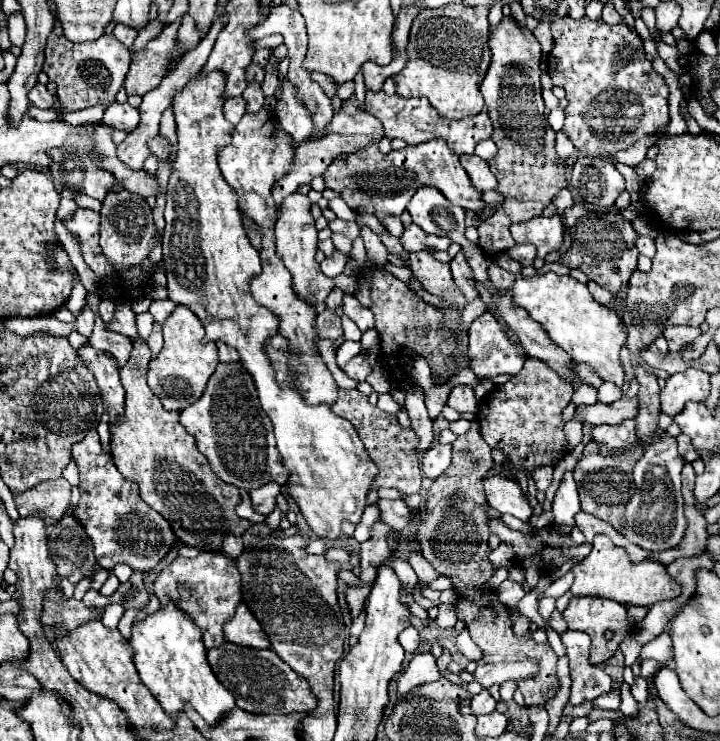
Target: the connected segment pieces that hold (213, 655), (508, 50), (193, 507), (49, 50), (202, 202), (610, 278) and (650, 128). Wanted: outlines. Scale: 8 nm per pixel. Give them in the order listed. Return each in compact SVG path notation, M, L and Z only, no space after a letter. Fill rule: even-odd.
M223 644L207 652L207 660L213 668L217 680L235 696L237 706L245 712L257 714L291 714L291 712L311 712L317 704L309 682L293 672L273 650L245 648L237 644Z
M503 16L497 26L489 28L489 48L493 52L493 60L481 84L481 94L493 120L491 140L499 148L489 166L499 180L497 192L505 196L505 202L499 204L493 216L477 228L477 246L487 256L499 256L515 246L509 226L539 216L551 198L559 190L567 188L567 180L565 166L557 162L555 132L547 122L541 98L541 44L531 30L519 26L511 16Z
M133 338L133 350L131 356L127 360L127 364L119 370L121 374L121 382L125 388L125 412L119 418L117 414L109 414L109 432L111 432L111 456L115 466L121 470L121 474L125 478L129 478L131 482L139 484L139 492L141 498L153 508L157 510L171 526L173 532L177 534L177 538L189 546L199 546L199 544L207 544L207 550L217 552L225 534L233 532L233 524L235 524L235 536L241 536L243 532L249 530L249 522L241 520L235 514L235 506L239 504L241 496L239 490L231 484L223 484L211 470L209 462L205 460L205 456L197 450L195 438L181 426L179 422L179 412L169 412L163 408L161 400L153 394L153 390L147 384L147 364L151 360L151 352L149 346L143 338Z
M103 34L91 42L71 42L65 36L49 36L45 48L43 72L57 84L57 96L63 112L83 110L97 104L111 104L117 90L123 86L125 74L131 64L131 52L113 34Z
M219 70L209 74L199 72L173 98L177 158L167 186L167 226L163 234L167 298L199 316L207 330L207 340L221 340L237 348L245 370L255 380L259 402L273 422L277 450L291 472L287 482L291 496L311 530L319 538L335 540L343 536L343 522L361 522L377 466L347 420L333 414L327 404L305 404L297 390L281 390L275 382L275 370L265 356L263 344L269 336L277 334L279 320L251 296L249 280L261 272L261 258L245 234L237 194L217 166L217 152L229 144L233 132L233 124L223 116L225 80L227 76Z
M575 204L573 208L569 208L565 212L563 224L569 230L569 234L573 236L573 248L563 258L557 252L549 254L547 262L563 262L569 268L577 268L577 270L585 272L589 280L607 288L615 296L619 292L627 290L629 276L637 268L637 256L639 256L639 252L635 248L635 240L639 236L633 230L633 226L621 214L595 216L587 208L583 208L581 204Z
M584 16L580 20L563 18L551 24L553 30L553 50L549 52L547 66L549 76L555 86L565 88L567 92L567 108L565 108L565 124L561 132L569 136L581 156L599 156L607 158L619 150L629 148L639 138L653 134L659 126L669 122L669 104L667 104L667 84L653 70L651 62L645 58L643 44L635 32L627 28L627 24L609 26L602 20L592 21Z

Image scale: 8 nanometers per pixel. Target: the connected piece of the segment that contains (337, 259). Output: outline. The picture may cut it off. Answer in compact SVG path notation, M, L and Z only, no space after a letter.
M336 249L331 258L325 258L325 260L321 262L321 272L323 272L325 276L333 278L333 276L337 276L337 274L343 272L345 264L347 264L347 257Z

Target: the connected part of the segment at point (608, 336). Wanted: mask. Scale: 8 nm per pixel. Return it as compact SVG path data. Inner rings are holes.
M553 272L535 274L531 278L519 274L511 292L515 304L525 308L529 316L549 332L549 338L569 352L577 364L589 362L605 382L623 386L625 372L619 352L627 340L627 328L615 310L593 300L587 284L581 284L571 276L557 276Z

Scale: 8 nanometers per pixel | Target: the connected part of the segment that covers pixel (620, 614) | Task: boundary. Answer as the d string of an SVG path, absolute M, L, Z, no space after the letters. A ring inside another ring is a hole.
M597 596L571 598L571 602L569 602L567 610L563 612L563 616L565 616L565 620L567 620L571 630L581 630L581 632L587 632L591 636L591 664L607 662L613 656L613 652L619 648L621 640L625 636L629 636L629 632L631 632L631 624L627 622L625 606L621 606L621 604L613 602L613 600L605 600L605 598L597 600ZM609 628L613 630L613 638L611 640L605 638L605 632Z

